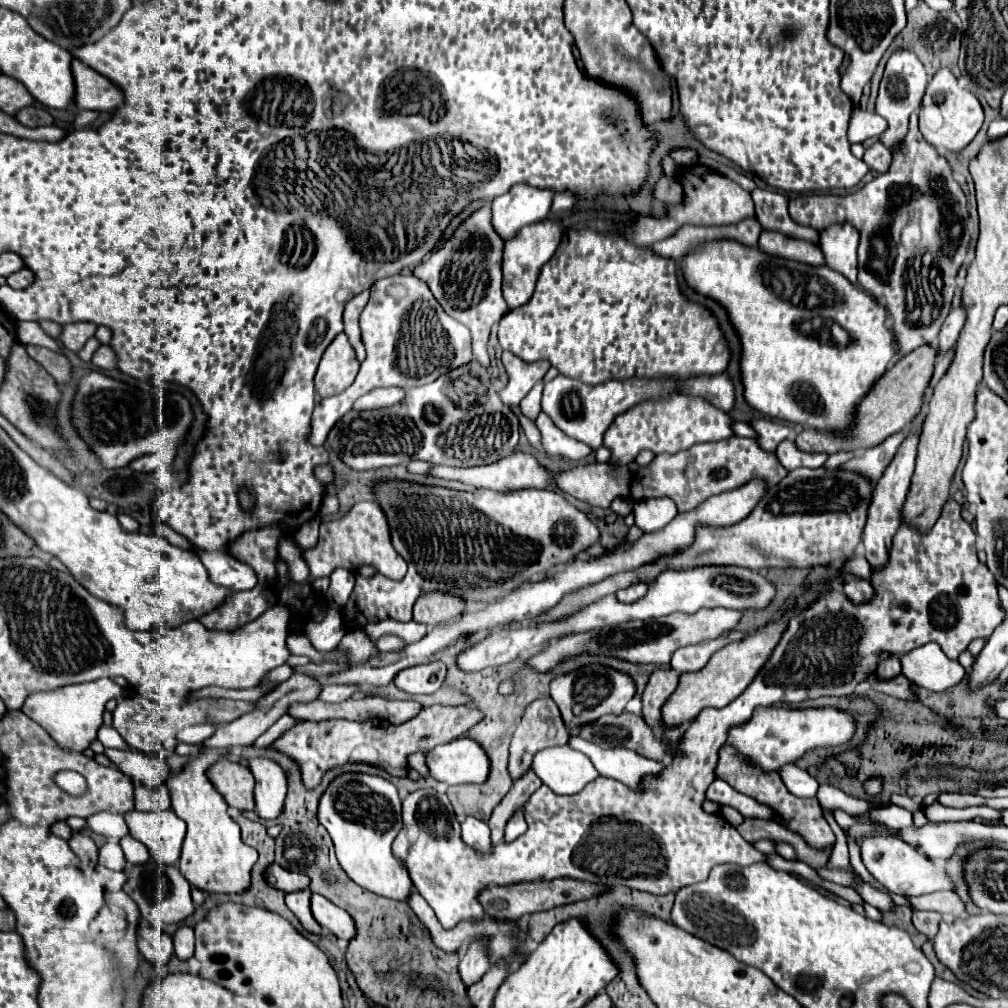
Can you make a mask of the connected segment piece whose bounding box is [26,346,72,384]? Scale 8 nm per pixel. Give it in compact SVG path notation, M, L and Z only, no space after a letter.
M26 346L26 350L28 350L28 356L34 362L38 362L58 384L70 380L72 368L70 368L70 362L66 360L64 354L52 352L52 350L42 348L42 346Z

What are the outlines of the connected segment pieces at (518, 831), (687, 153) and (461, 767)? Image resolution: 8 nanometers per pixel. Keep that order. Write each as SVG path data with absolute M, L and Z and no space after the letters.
M516 810L516 812L512 814L512 818L508 820L508 824L506 824L506 836L504 836L504 840L506 840L506 842L516 840L518 836L524 834L524 830L526 830L524 812L522 812L522 810Z
M674 148L670 152L670 158L678 166L690 166L690 164L696 164L698 162L698 154L694 150L688 150L688 148Z
M470 736L436 746L426 756L426 764L430 776L446 784L484 784L490 768L488 754Z

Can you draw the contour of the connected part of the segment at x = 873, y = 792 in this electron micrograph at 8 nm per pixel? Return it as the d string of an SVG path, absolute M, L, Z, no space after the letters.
M878 776L878 778L868 778L864 782L864 792L870 796L870 798L878 798L882 794L882 788L884 788L884 778Z

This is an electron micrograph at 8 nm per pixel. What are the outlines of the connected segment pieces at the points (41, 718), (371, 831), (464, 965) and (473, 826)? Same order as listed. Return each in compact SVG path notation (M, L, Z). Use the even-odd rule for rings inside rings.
M110 678L60 686L52 692L34 692L32 696L28 696L24 700L22 712L34 722L38 722L60 748L72 750L72 752L84 752L96 740L96 734L102 726L102 712L106 702L112 698L118 698L120 690L124 688L114 684Z
M342 774L324 792L318 808L318 820L332 836L342 870L358 886L390 900L408 902L412 894L412 880L390 848L402 830L400 812L400 796L392 782L372 774Z
M480 938L472 942L470 948L464 952L464 958L460 958L458 972L460 972L460 980L464 982L464 986L476 984L476 980L480 980L484 972L490 968L486 946L488 946L488 938Z
M466 816L466 820L462 822L462 840L468 846L476 848L478 852L490 852L492 850L488 824L474 818L474 816Z

